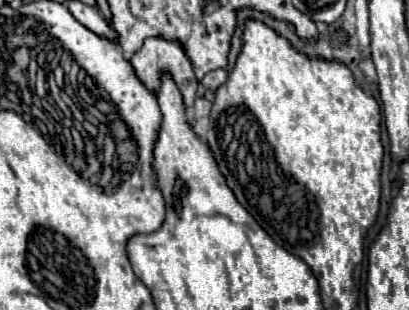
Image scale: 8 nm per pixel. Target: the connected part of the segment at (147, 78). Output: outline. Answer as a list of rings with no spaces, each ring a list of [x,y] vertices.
[[[152,36],[152,38],[148,38],[148,40],[142,44],[142,48],[132,56],[130,62],[132,62],[132,66],[134,66],[136,74],[138,74],[138,78],[140,78],[152,92],[158,90],[160,74],[162,74],[162,72],[170,72],[172,78],[174,78],[174,82],[178,84],[178,88],[180,88],[180,92],[182,92],[182,96],[184,96],[184,104],[186,104],[186,108],[188,108],[188,112],[190,112],[190,116],[192,116],[192,106],[194,106],[194,100],[196,100],[197,97],[198,80],[196,80],[196,76],[194,76],[192,62],[190,62],[190,58],[188,58],[186,50],[184,50],[184,46],[182,46],[178,40],[166,40],[166,38],[160,38],[160,36]]]

